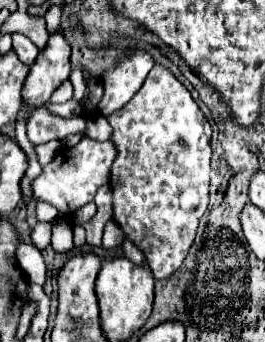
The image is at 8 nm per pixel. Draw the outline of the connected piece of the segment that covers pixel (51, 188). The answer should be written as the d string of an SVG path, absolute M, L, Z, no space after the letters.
M81 140L75 148L57 154L47 166L43 166L43 172L31 182L33 198L53 204L59 210L59 218L71 220L75 210L91 202L95 198L97 188L109 182L109 172L115 156L117 150L111 142L101 144L95 140Z

